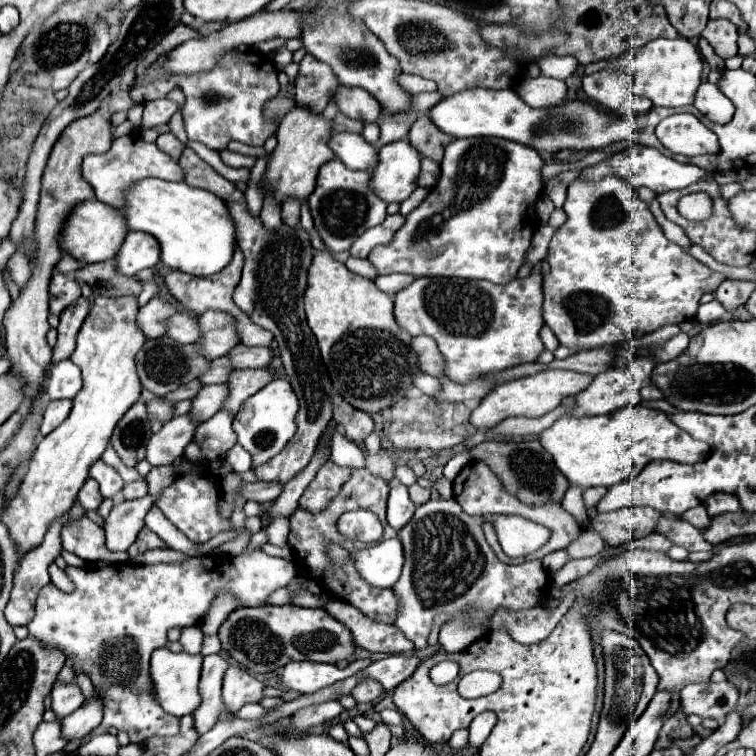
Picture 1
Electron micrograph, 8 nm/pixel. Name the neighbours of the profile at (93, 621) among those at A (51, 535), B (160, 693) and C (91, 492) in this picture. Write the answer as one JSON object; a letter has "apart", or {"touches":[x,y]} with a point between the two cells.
{"A":{"touches":[36,602]},"B":{"touches":[152,690]},"C":"apart"}

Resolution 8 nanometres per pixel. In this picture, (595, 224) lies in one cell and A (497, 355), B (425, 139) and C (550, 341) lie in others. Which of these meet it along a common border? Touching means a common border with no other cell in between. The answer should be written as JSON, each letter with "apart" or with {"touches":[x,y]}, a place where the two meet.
{"A":{"touches":[542,301]},"B":"apart","C":{"touches":[553,332]}}

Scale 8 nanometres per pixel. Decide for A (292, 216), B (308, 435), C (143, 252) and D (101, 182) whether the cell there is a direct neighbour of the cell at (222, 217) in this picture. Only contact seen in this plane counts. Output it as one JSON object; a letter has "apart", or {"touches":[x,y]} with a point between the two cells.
{"A":"apart","B":{"touches":[221,200]},"C":{"touches":[150,235]},"D":{"touches":[143,179]}}

